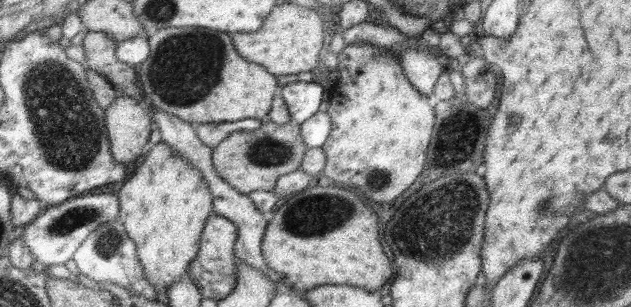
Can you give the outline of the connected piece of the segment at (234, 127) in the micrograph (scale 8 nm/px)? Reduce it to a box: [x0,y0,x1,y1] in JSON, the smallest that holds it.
[194,117,261,148]

